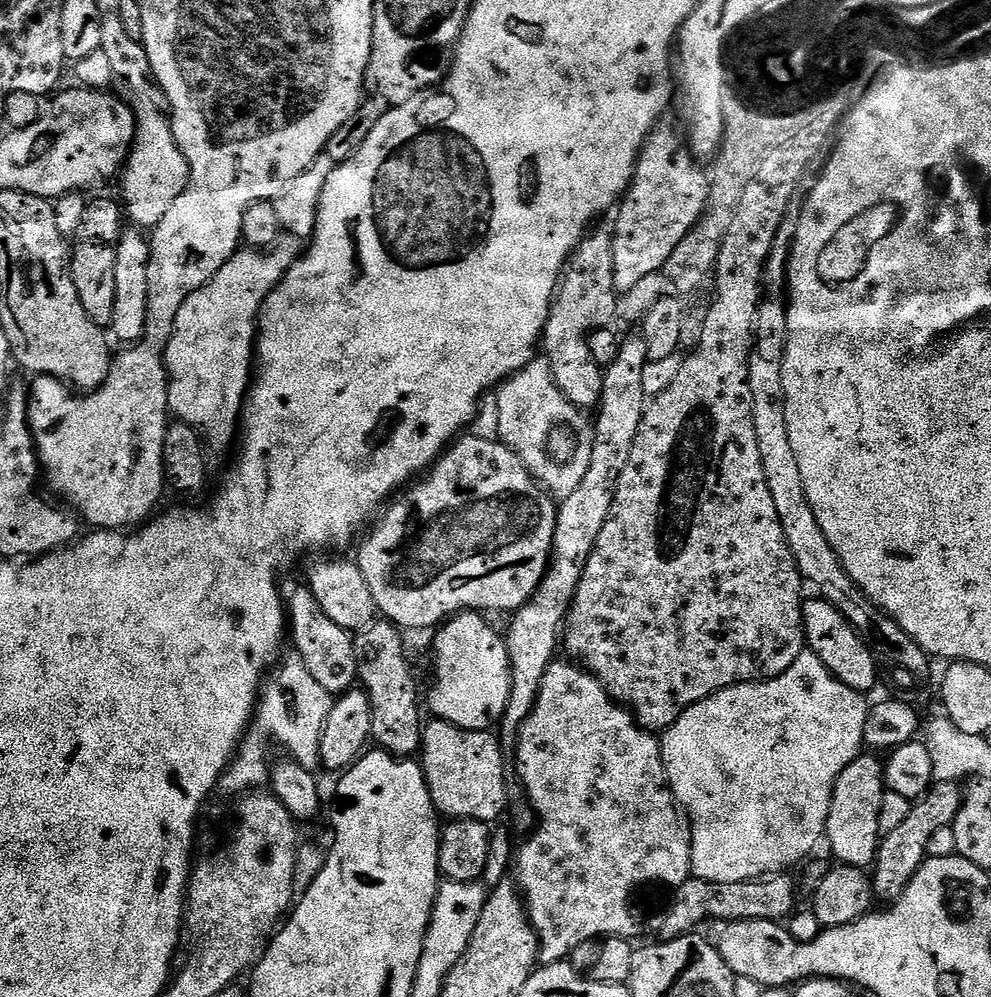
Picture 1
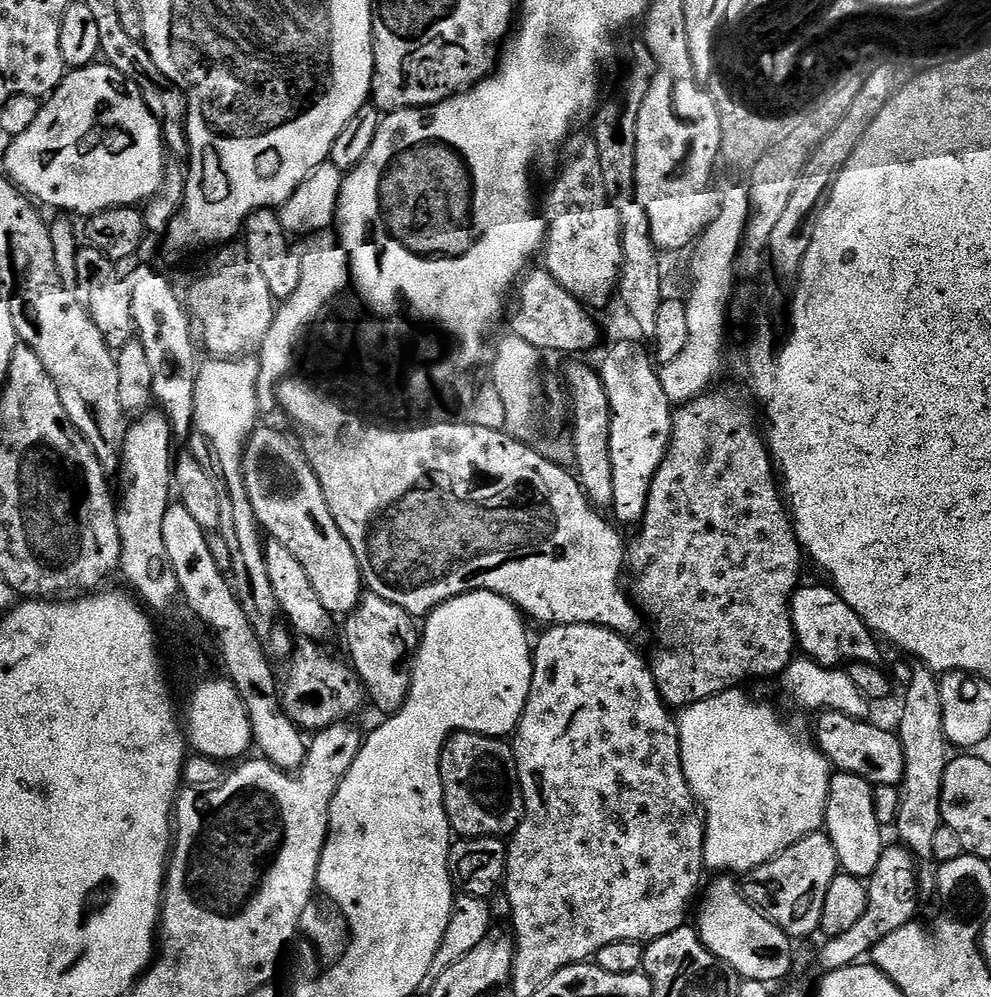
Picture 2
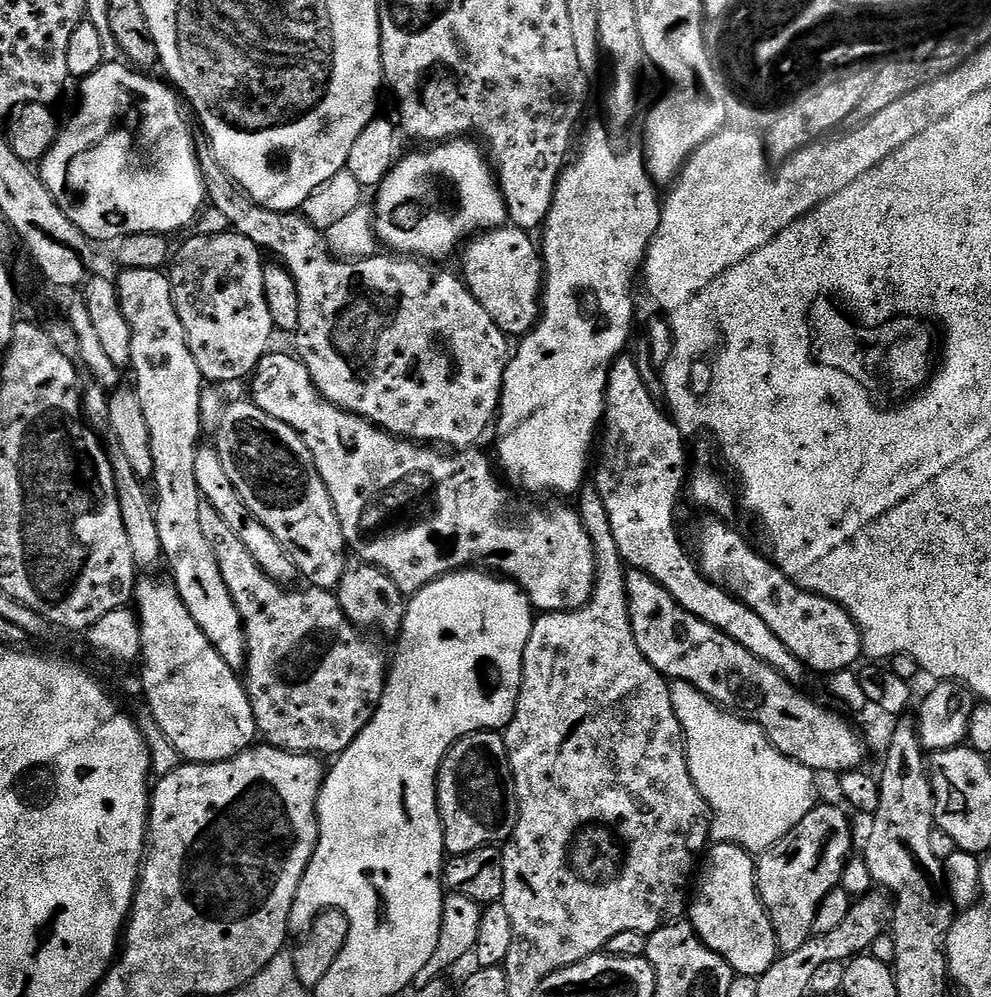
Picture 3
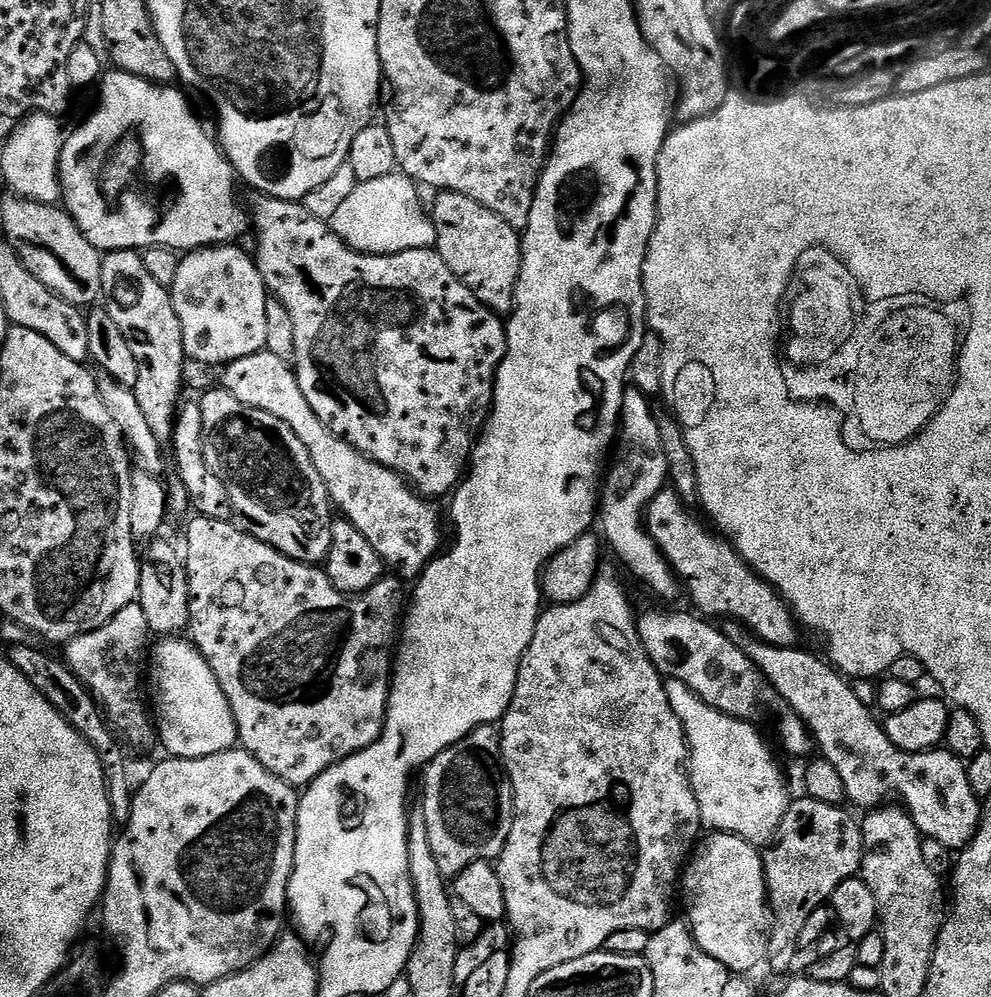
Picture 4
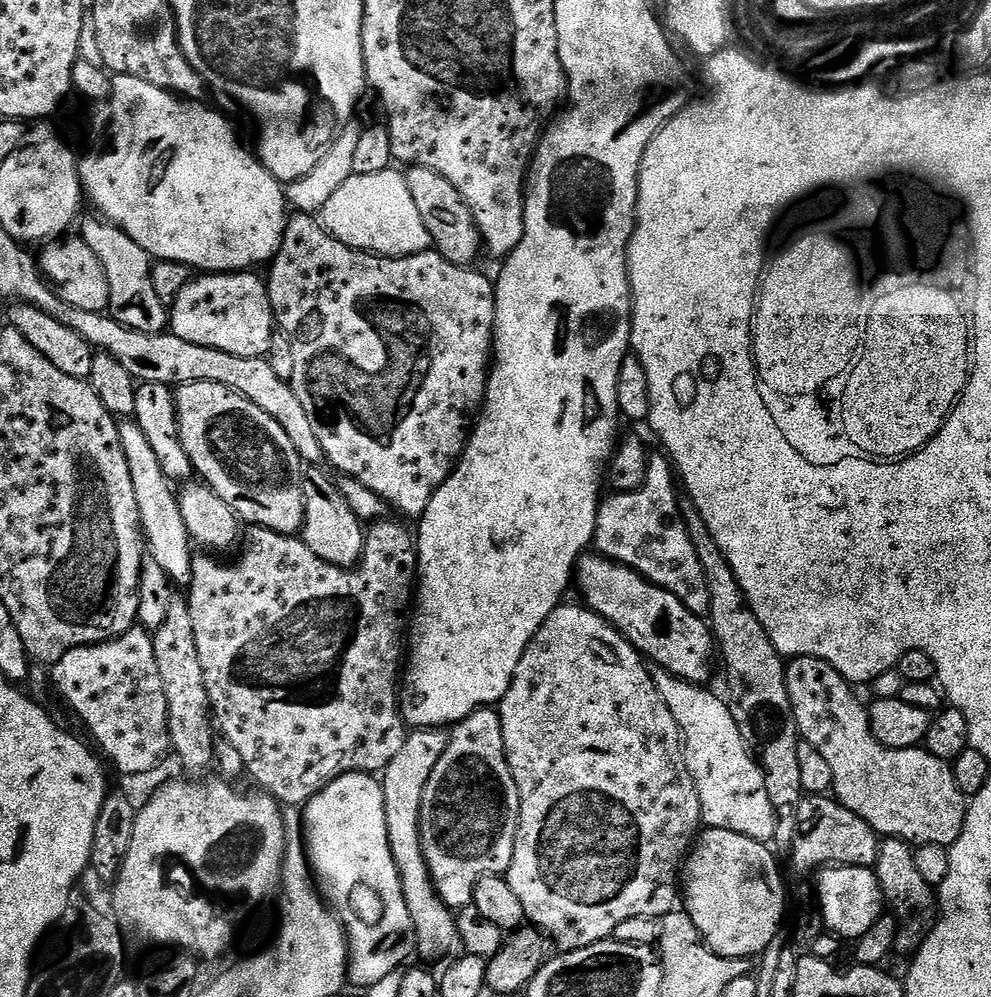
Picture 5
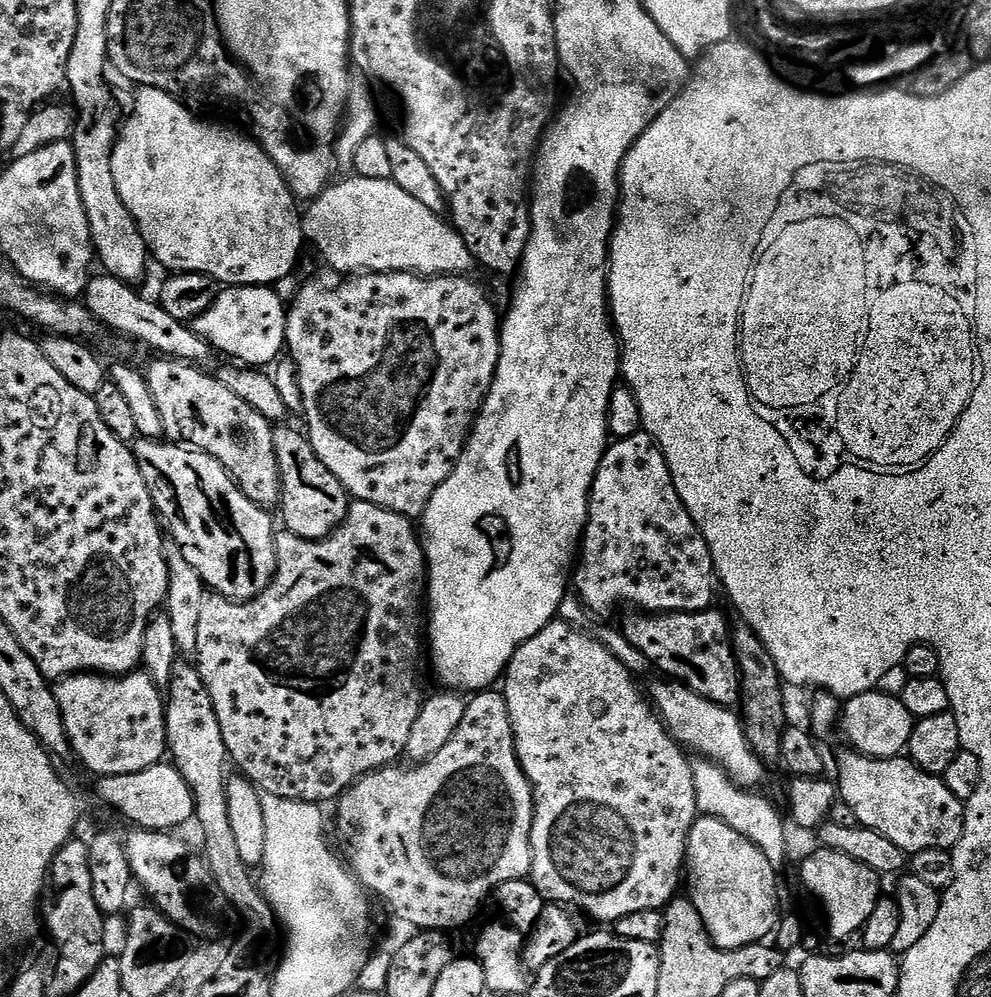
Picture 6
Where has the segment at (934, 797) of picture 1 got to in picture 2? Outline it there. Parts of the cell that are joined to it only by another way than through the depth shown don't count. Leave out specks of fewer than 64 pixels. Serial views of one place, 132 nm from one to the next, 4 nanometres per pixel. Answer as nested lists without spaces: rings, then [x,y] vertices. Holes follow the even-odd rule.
[[[903,846],[885,847],[882,858],[878,858],[878,866],[874,866],[874,874],[867,877],[868,905],[862,916],[850,930],[844,934],[825,939],[824,949],[818,956],[825,973],[836,971],[842,967],[863,961],[872,949],[886,938],[886,934],[894,934],[902,926],[913,923],[917,919],[916,903],[920,900],[920,892],[916,889],[917,857]]]

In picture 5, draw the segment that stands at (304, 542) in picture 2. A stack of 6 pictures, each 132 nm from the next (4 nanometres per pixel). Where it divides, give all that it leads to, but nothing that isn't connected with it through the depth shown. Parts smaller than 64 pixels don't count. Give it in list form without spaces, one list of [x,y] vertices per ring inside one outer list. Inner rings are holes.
[[[190,382],[175,389],[176,413],[178,414],[178,434],[186,454],[190,454],[192,471],[203,483],[230,506],[230,510],[240,517],[245,525],[269,528],[284,536],[296,536],[304,527],[304,485],[302,483],[302,461],[294,442],[254,402],[240,396],[233,388],[218,382]]]

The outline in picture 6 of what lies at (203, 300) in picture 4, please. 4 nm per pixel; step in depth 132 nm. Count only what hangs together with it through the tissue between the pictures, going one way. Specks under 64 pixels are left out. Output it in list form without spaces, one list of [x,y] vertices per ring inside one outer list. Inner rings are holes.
[[[228,286],[217,291],[211,303],[203,312],[191,321],[191,328],[205,340],[217,353],[225,352],[233,356],[233,361],[244,366],[268,366],[273,363],[285,351],[284,343],[284,317],[286,315],[285,301],[280,301],[277,289],[272,286]]]

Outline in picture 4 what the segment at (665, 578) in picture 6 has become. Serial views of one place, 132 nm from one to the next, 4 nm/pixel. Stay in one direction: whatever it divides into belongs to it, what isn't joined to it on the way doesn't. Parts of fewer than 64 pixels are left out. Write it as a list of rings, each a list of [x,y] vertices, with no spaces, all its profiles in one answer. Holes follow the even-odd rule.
[[[665,490],[648,503],[646,513],[648,533],[680,577],[686,596],[688,592],[692,599],[691,607],[708,618],[728,616],[724,618],[739,622],[753,637],[776,648],[793,647],[799,641],[796,639],[802,633],[802,628],[792,608],[776,591],[776,587],[767,584],[725,537],[713,531],[707,523],[704,525],[692,511],[689,505],[680,500],[676,491]]]

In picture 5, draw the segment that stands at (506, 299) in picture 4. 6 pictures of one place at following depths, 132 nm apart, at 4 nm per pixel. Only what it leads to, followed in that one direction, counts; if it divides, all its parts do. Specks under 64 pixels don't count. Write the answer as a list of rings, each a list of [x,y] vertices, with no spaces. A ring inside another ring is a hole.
[[[412,166],[407,169],[406,179],[410,186],[410,194],[414,198],[414,206],[418,206],[418,214],[422,214],[422,222],[426,222],[426,230],[430,230],[432,248],[446,257],[450,262],[461,266],[472,266],[482,256],[482,241],[476,220],[468,204],[458,194],[458,190],[442,174],[430,170],[426,166]]]

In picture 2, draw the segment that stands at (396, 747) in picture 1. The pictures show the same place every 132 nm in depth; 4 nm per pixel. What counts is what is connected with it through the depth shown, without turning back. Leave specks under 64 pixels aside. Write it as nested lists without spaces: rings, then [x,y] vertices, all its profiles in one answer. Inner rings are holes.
[[[364,594],[356,608],[347,613],[343,620],[344,644],[348,647],[349,656],[347,659],[352,671],[360,679],[367,699],[374,707],[381,708],[384,714],[397,712],[404,704],[404,693],[408,690],[410,649],[418,640],[417,629],[412,629],[414,617],[402,610],[402,606],[386,602],[386,598]]]

